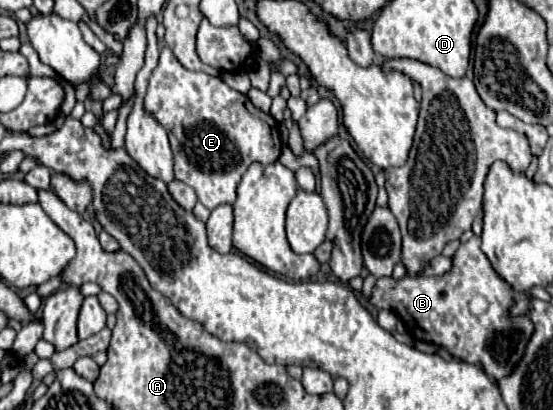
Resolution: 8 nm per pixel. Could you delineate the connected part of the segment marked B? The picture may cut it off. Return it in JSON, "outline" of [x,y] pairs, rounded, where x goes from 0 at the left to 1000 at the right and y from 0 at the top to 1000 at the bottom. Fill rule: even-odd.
{"outline":[[[859,573],[826,607],[812,666],[797,676],[685,676],[667,734],[675,749],[682,749],[682,759],[703,754],[718,763],[750,832],[805,846],[816,866],[834,871],[844,885],[866,885],[892,924],[913,920],[924,910],[924,900],[931,900],[964,812],[964,793],[953,768],[920,773],[920,749],[931,739],[931,715],[917,705],[917,690],[906,676],[895,676],[895,656],[888,656],[888,641],[870,612],[870,578]],[[863,720],[884,739],[881,759],[870,768],[855,768],[848,759],[848,734]],[[906,817],[913,817],[913,846],[899,841]]]}

